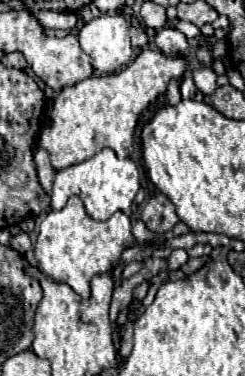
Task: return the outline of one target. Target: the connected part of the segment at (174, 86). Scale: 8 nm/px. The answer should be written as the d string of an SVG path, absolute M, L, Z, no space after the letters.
M182 77L172 79L172 83L168 85L166 97L168 97L168 103L170 103L170 105L176 105L176 101L180 101L180 85L182 85Z

